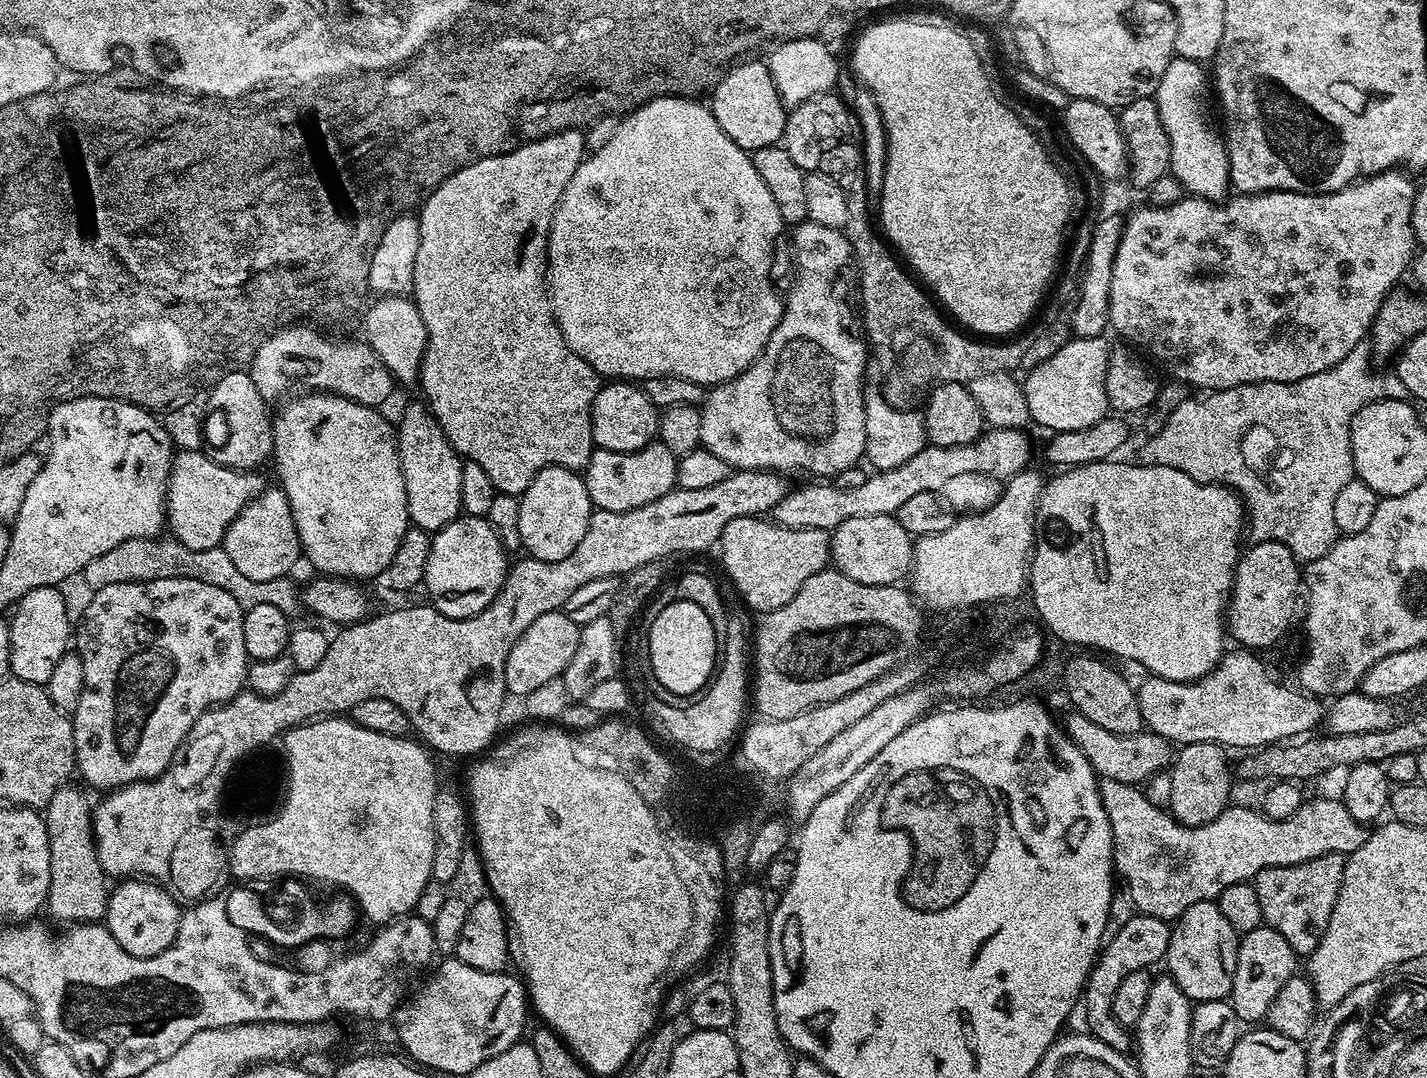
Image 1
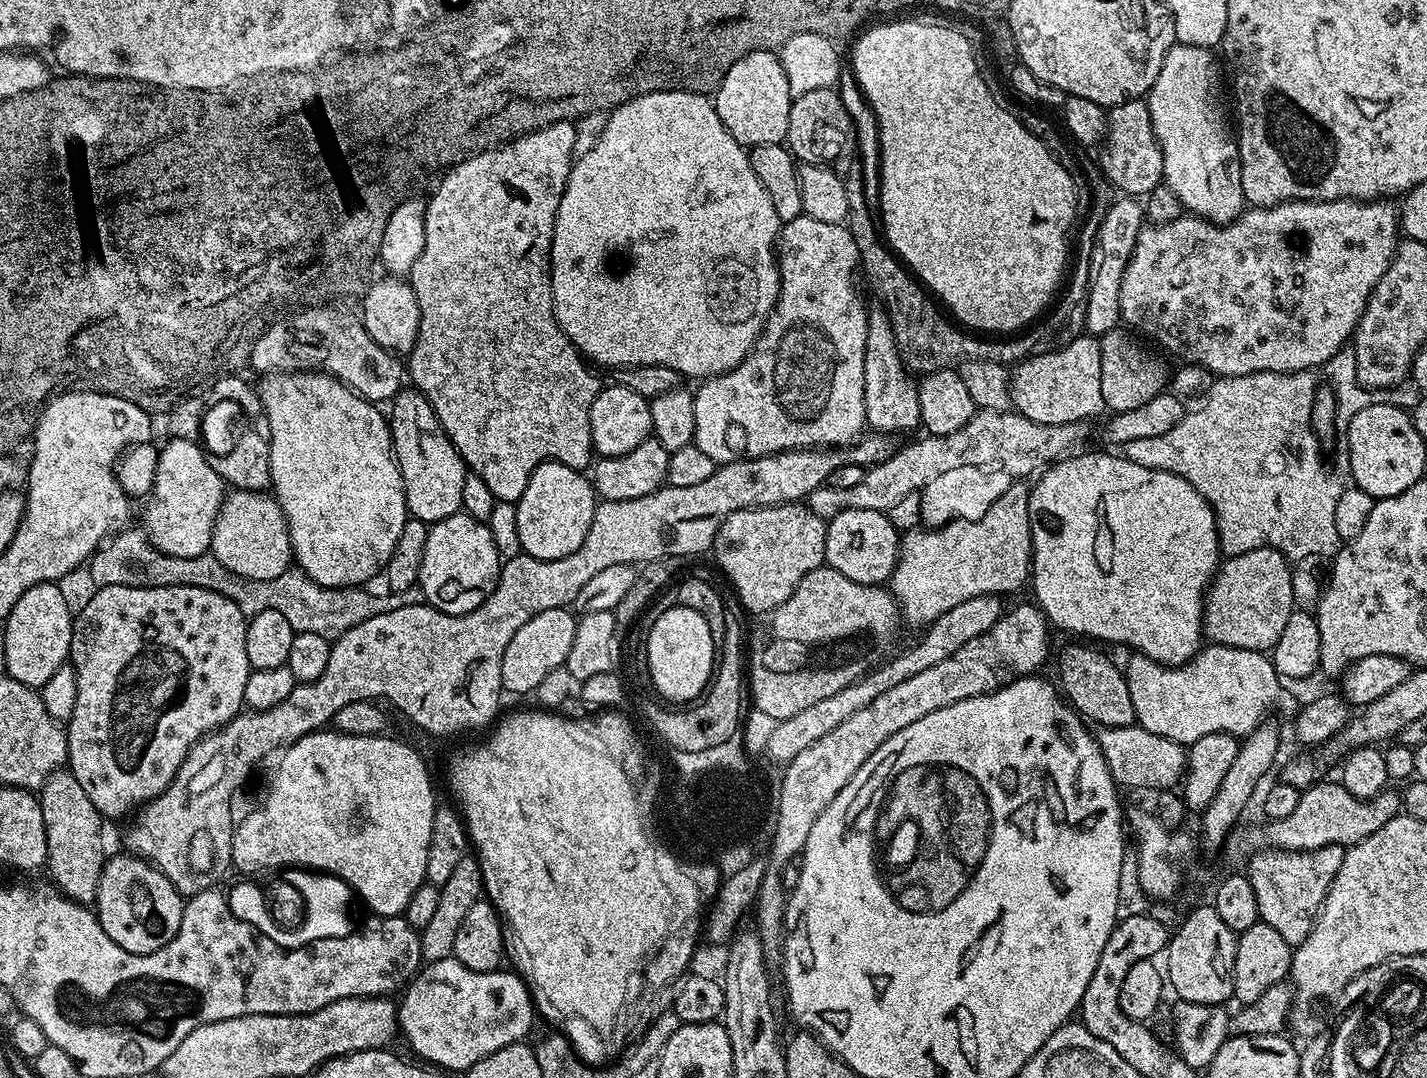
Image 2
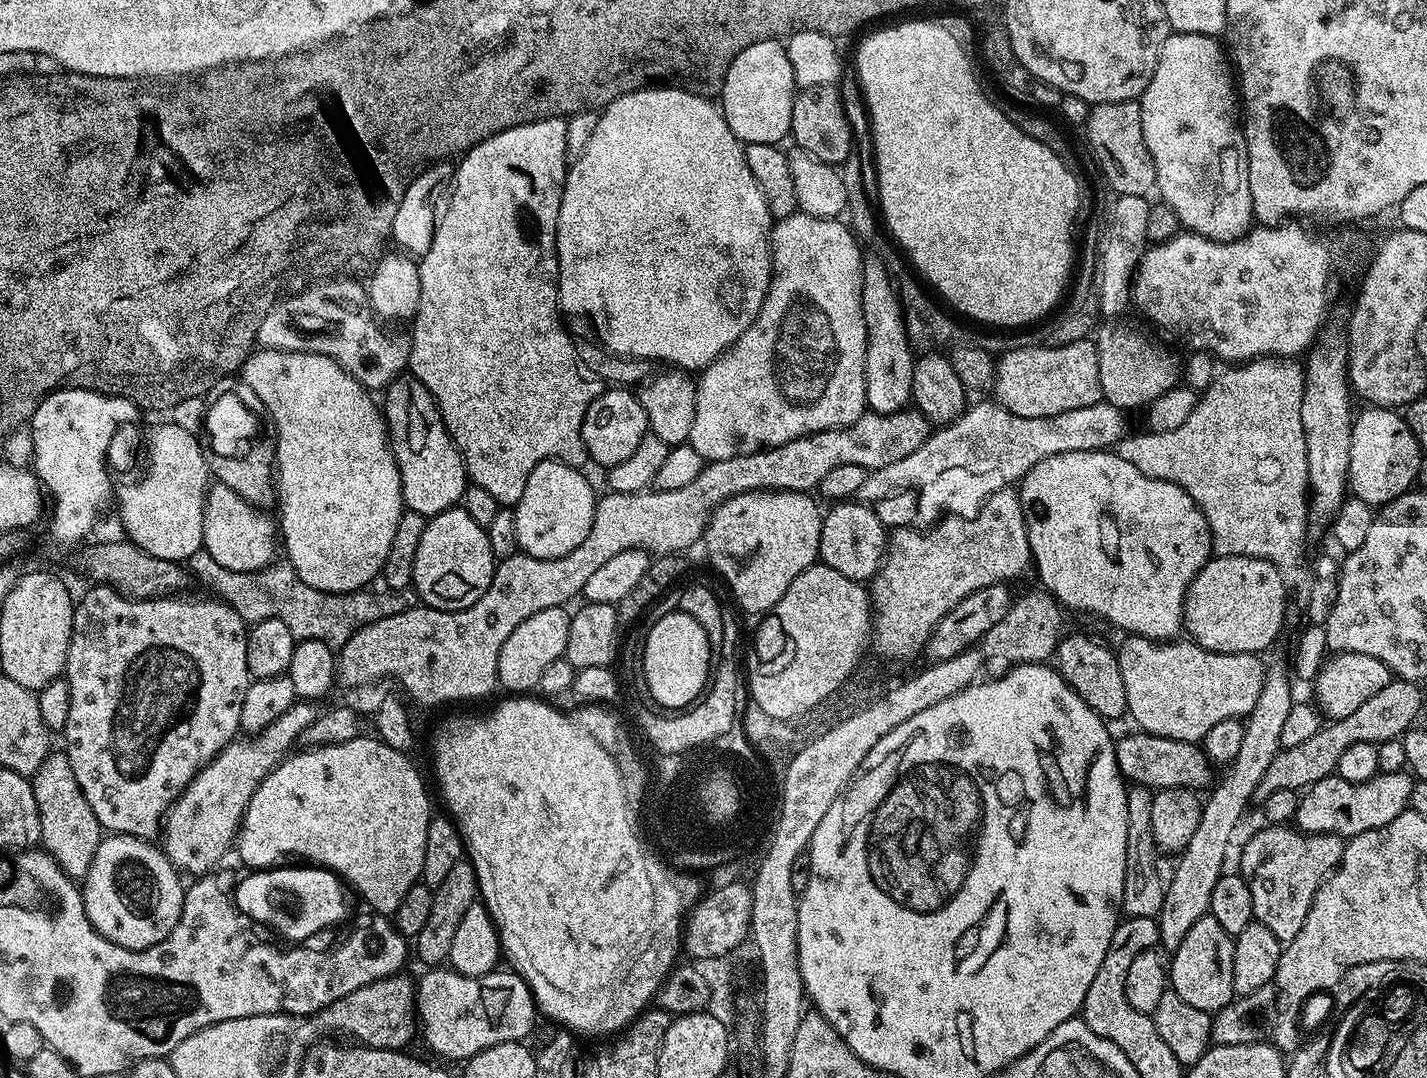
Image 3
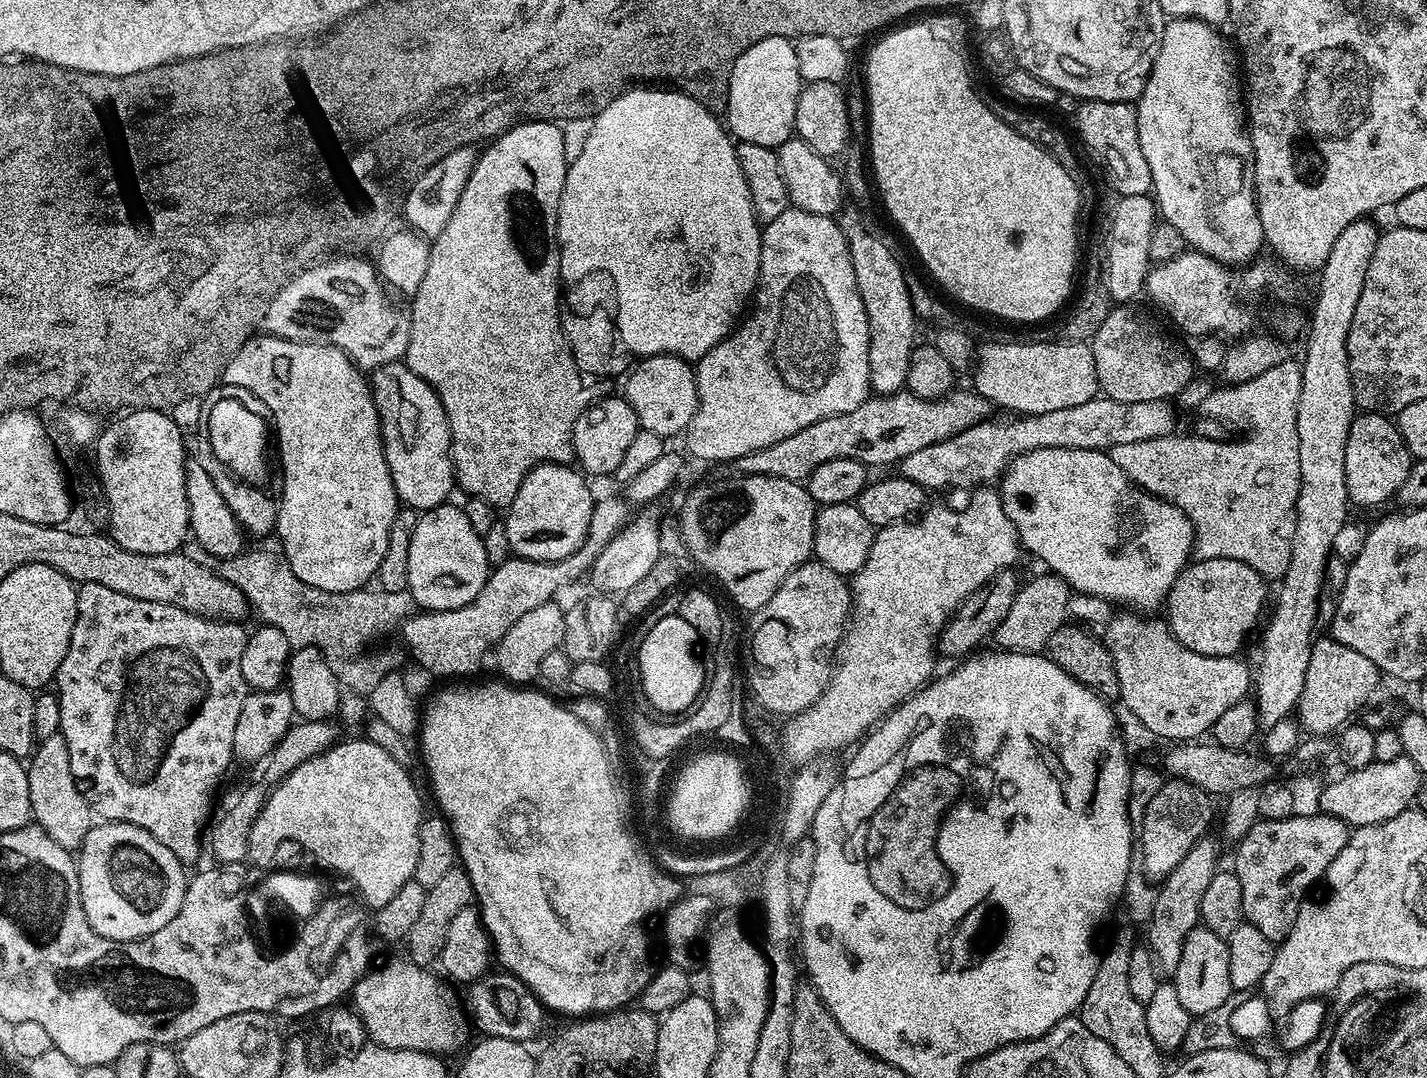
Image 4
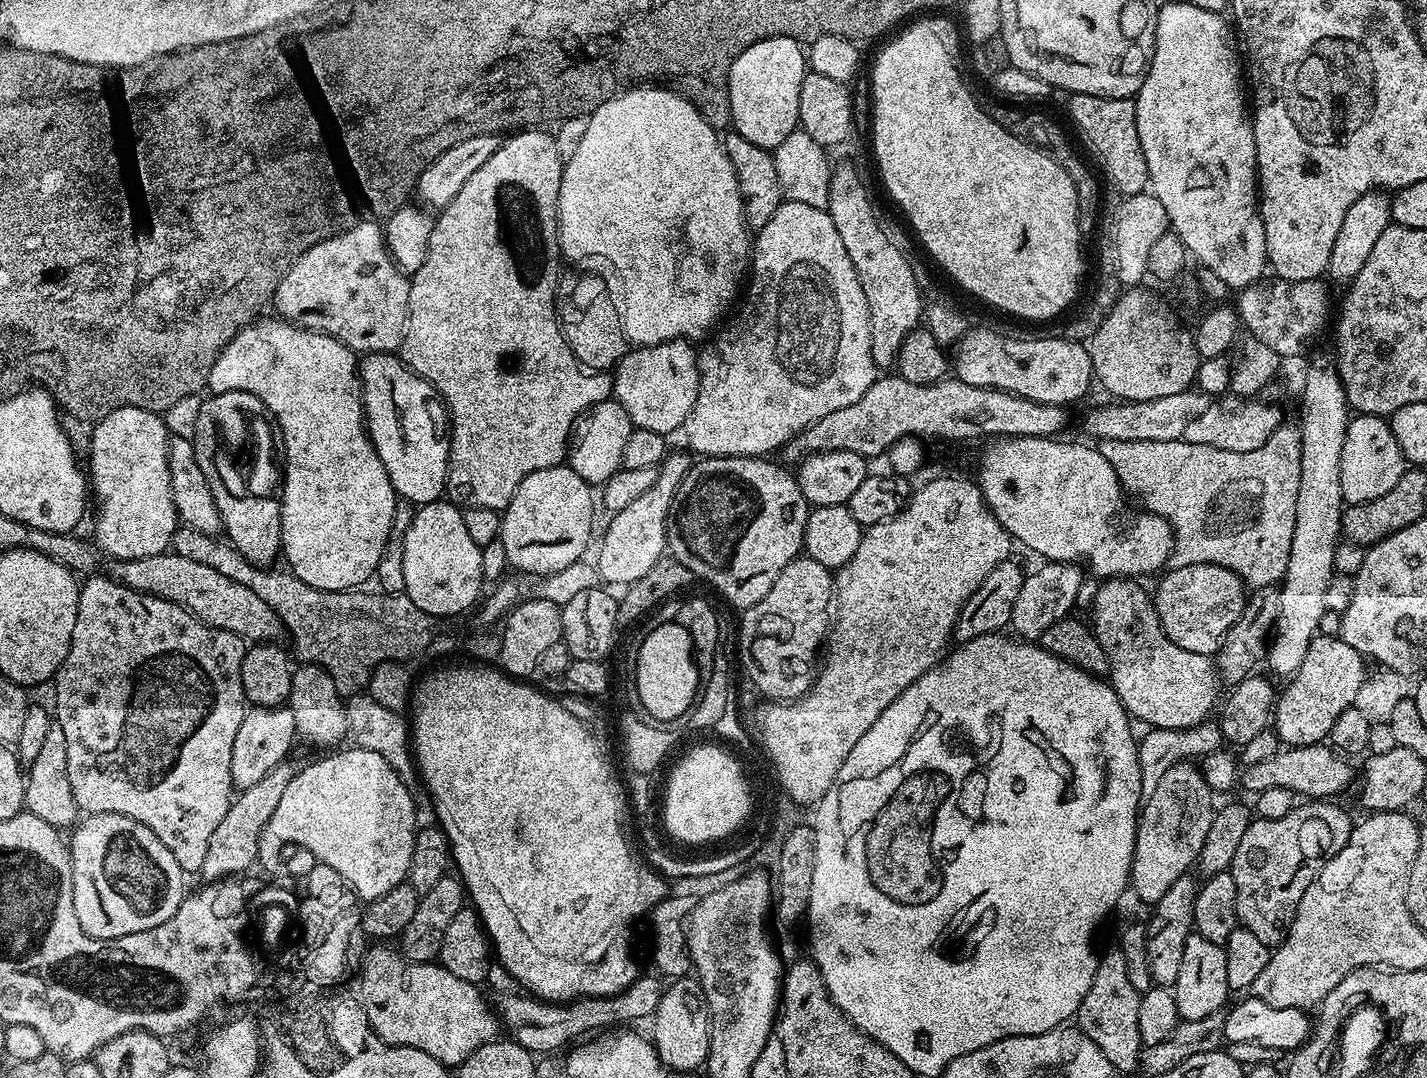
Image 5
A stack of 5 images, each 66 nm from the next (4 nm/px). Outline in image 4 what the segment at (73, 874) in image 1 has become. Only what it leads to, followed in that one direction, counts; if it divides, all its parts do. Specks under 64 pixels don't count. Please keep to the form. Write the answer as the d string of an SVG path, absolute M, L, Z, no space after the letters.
M58 731L50 738L37 743L26 764L30 782L30 806L32 820L40 825L58 846L69 850L79 850L86 834L94 827L94 813L76 785L74 770L70 770L70 750L66 750L66 738Z

